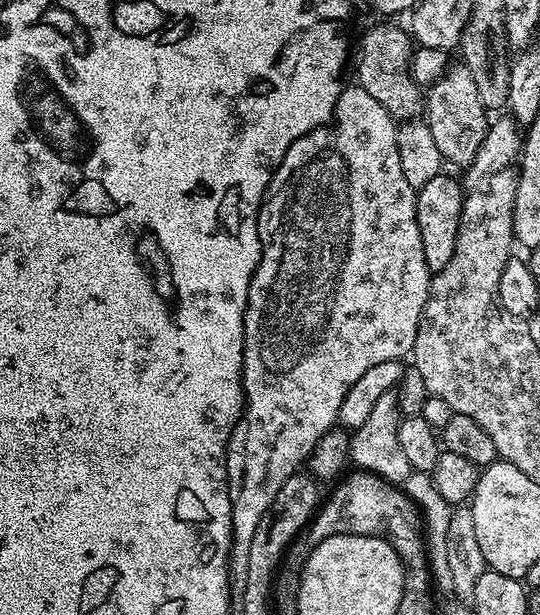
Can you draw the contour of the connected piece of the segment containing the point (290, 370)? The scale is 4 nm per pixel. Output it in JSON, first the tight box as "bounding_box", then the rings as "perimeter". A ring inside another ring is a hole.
{"bounding_box":[230,84,431,592],"perimeter":[[[357,84],[347,85],[343,89],[342,94],[338,97],[338,102],[334,106],[334,116],[332,121],[325,125],[319,126],[318,129],[308,132],[304,136],[300,136],[290,145],[288,152],[284,152],[284,160],[276,168],[276,172],[272,176],[272,180],[266,189],[266,196],[262,199],[262,207],[258,213],[258,235],[260,236],[260,244],[262,245],[262,255],[258,261],[256,272],[250,281],[248,288],[248,300],[246,301],[246,311],[244,312],[244,348],[242,349],[242,393],[244,395],[244,430],[246,426],[246,435],[242,438],[242,487],[237,487],[236,497],[233,499],[234,507],[232,508],[232,544],[230,545],[230,580],[235,591],[241,592],[246,583],[248,576],[248,548],[252,548],[252,535],[256,533],[256,527],[260,525],[260,516],[264,516],[264,512],[268,512],[268,504],[272,504],[272,500],[276,500],[276,492],[280,492],[280,488],[284,484],[284,480],[288,480],[292,475],[299,473],[298,466],[307,461],[310,453],[316,448],[316,444],[329,430],[335,429],[338,421],[338,409],[340,404],[344,404],[344,396],[348,396],[348,388],[352,388],[352,384],[356,384],[356,380],[360,380],[360,376],[364,376],[364,372],[368,372],[368,368],[373,368],[376,364],[384,364],[384,360],[402,360],[413,351],[416,344],[416,332],[420,328],[420,320],[422,319],[422,309],[430,295],[431,272],[428,264],[424,264],[424,246],[420,244],[420,224],[416,224],[416,192],[412,188],[412,184],[408,184],[408,179],[404,177],[404,168],[400,168],[400,148],[398,147],[398,126],[395,118],[386,111],[384,104],[379,104],[372,96],[368,96],[368,92],[364,92],[364,88]]]}

